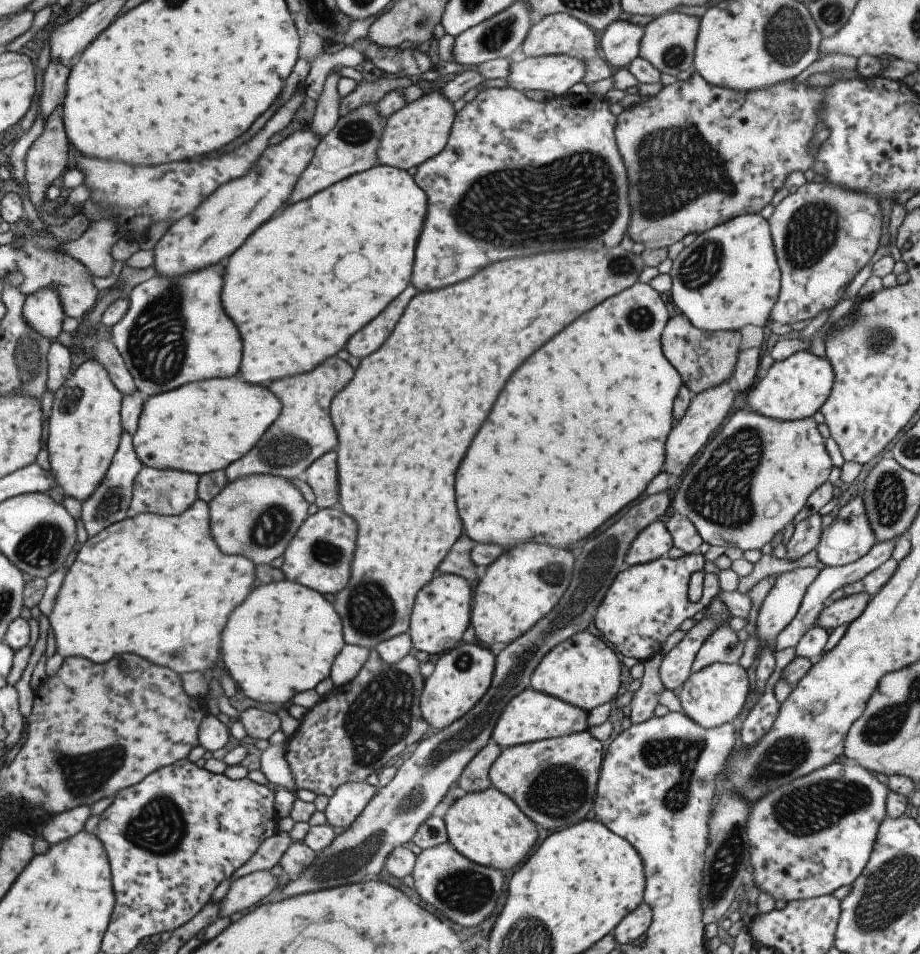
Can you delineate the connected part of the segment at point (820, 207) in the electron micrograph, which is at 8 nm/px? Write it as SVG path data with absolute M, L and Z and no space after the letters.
M810 181L774 207L766 221L780 270L780 291L769 313L771 320L780 325L803 322L838 303L853 276L879 246L878 201L875 196L842 189L827 181Z

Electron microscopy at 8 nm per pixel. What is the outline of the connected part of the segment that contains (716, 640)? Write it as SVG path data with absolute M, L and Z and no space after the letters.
M726 623L719 625L699 647L691 663L691 672L713 663L736 663L741 656L743 642L737 640L735 633Z

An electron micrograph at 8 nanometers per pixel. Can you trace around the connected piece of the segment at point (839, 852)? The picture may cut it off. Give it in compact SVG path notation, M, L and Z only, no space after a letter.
M832 762L823 768L814 770L809 774L796 778L791 782L781 784L779 788L773 788L773 792L765 793L759 797L757 801L749 804L749 814L746 820L746 841L748 844L749 862L751 865L751 873L747 882L758 888L759 893L767 893L774 901L785 900L798 901L820 897L823 895L831 895L834 890L845 885L851 885L852 882L861 874L861 871L867 864L873 843L875 842L876 832L880 822L886 817L885 801L888 788L875 779L875 775L865 770L855 762Z

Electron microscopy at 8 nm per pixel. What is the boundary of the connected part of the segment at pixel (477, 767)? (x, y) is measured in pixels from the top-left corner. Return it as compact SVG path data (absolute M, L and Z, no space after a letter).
M489 739L484 747L478 749L477 754L465 765L457 781L466 793L482 791L491 787L488 770L493 761L499 756L501 747Z

